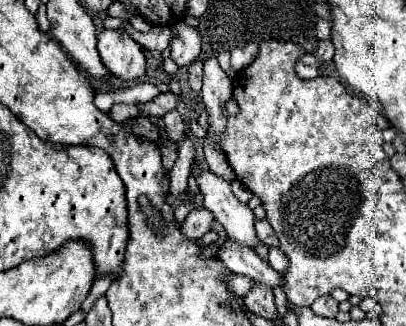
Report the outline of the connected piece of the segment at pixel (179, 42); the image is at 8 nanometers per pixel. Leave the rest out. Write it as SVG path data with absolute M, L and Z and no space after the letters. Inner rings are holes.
M177 21L175 27L179 31L179 37L175 41L171 41L171 57L175 59L175 63L181 67L191 65L197 55L201 53L201 35L197 29L185 25L185 21Z

